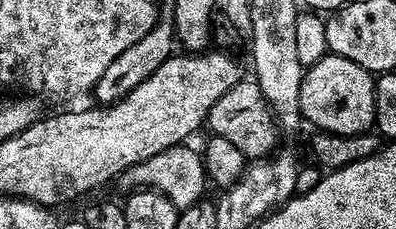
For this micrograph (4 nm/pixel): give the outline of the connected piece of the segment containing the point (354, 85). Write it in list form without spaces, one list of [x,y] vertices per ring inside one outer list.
[[[327,52],[315,65],[309,66],[300,78],[300,111],[307,122],[315,125],[315,130],[338,136],[356,136],[365,134],[374,125],[376,77],[360,67],[360,63],[352,63],[352,59]]]

